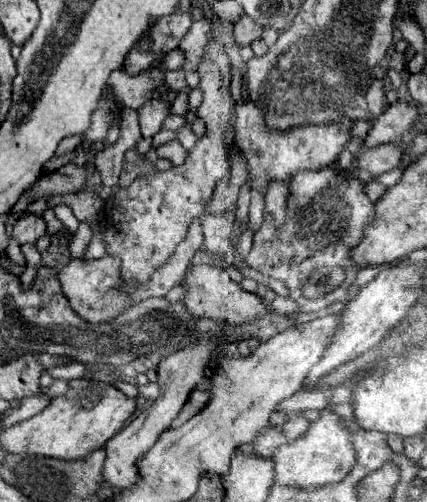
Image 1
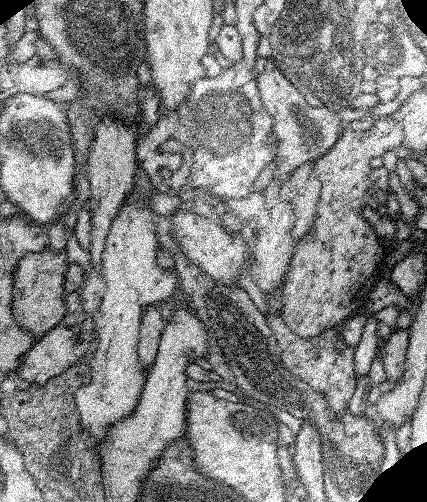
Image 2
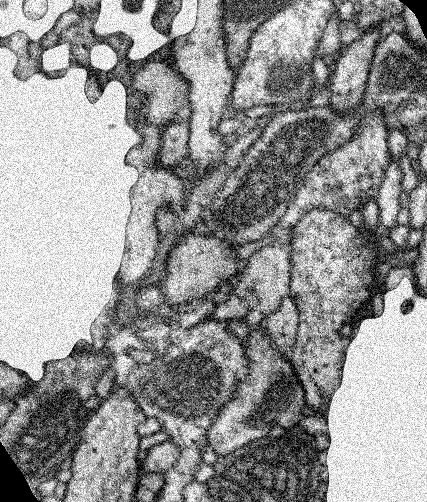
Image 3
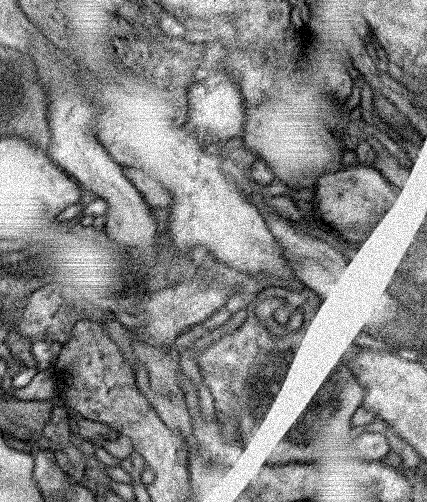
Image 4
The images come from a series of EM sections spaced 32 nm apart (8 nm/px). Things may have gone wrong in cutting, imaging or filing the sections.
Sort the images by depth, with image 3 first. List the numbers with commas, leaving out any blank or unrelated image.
3, 2, 4, 1

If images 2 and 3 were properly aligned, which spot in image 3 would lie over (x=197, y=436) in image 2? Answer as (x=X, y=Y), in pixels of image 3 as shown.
(x=247, y=63)

